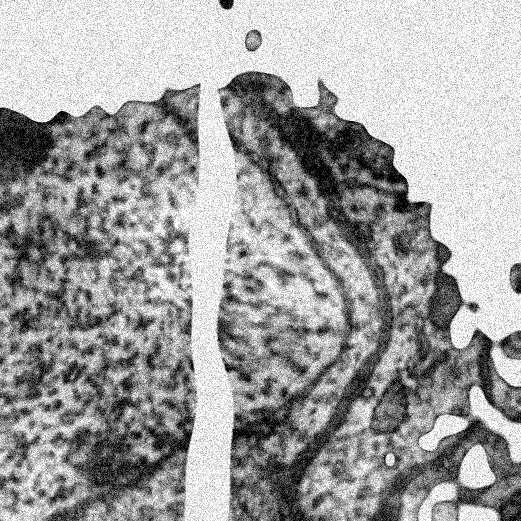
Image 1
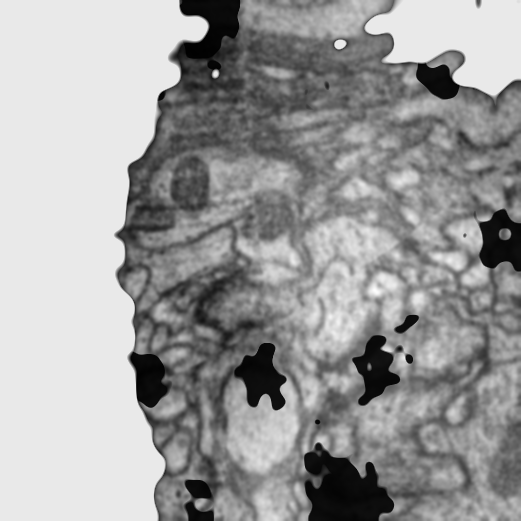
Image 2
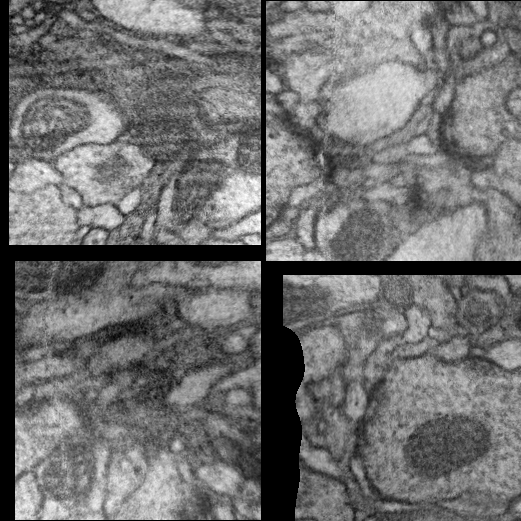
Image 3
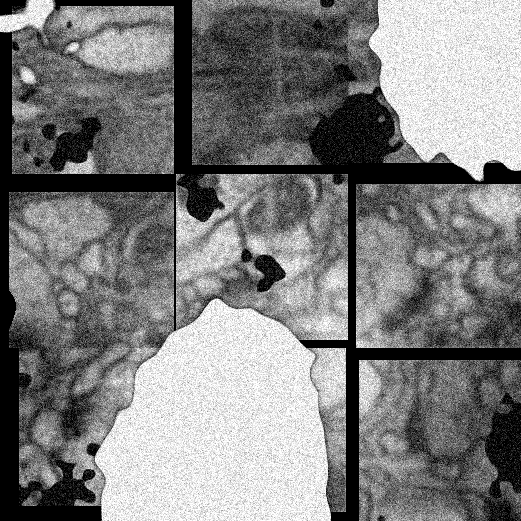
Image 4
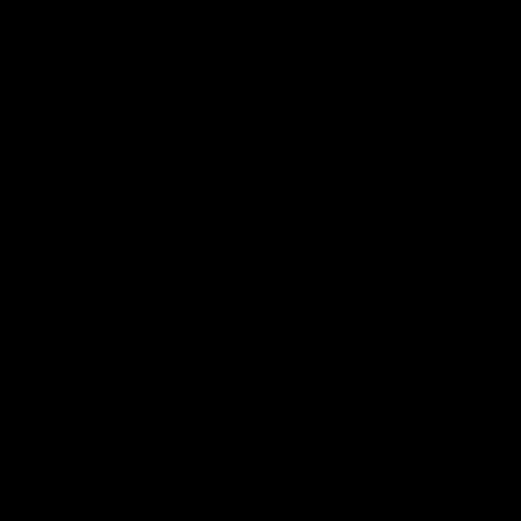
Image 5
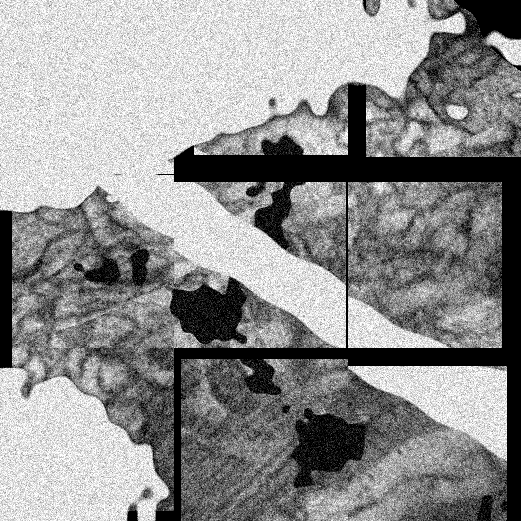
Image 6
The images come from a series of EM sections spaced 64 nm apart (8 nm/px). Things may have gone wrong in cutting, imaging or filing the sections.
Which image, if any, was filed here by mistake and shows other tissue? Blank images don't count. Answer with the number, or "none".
1

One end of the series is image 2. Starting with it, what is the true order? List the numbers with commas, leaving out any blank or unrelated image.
2, 6, 4, 3

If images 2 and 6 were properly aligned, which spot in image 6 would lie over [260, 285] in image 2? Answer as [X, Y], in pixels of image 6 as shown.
[173, 264]

